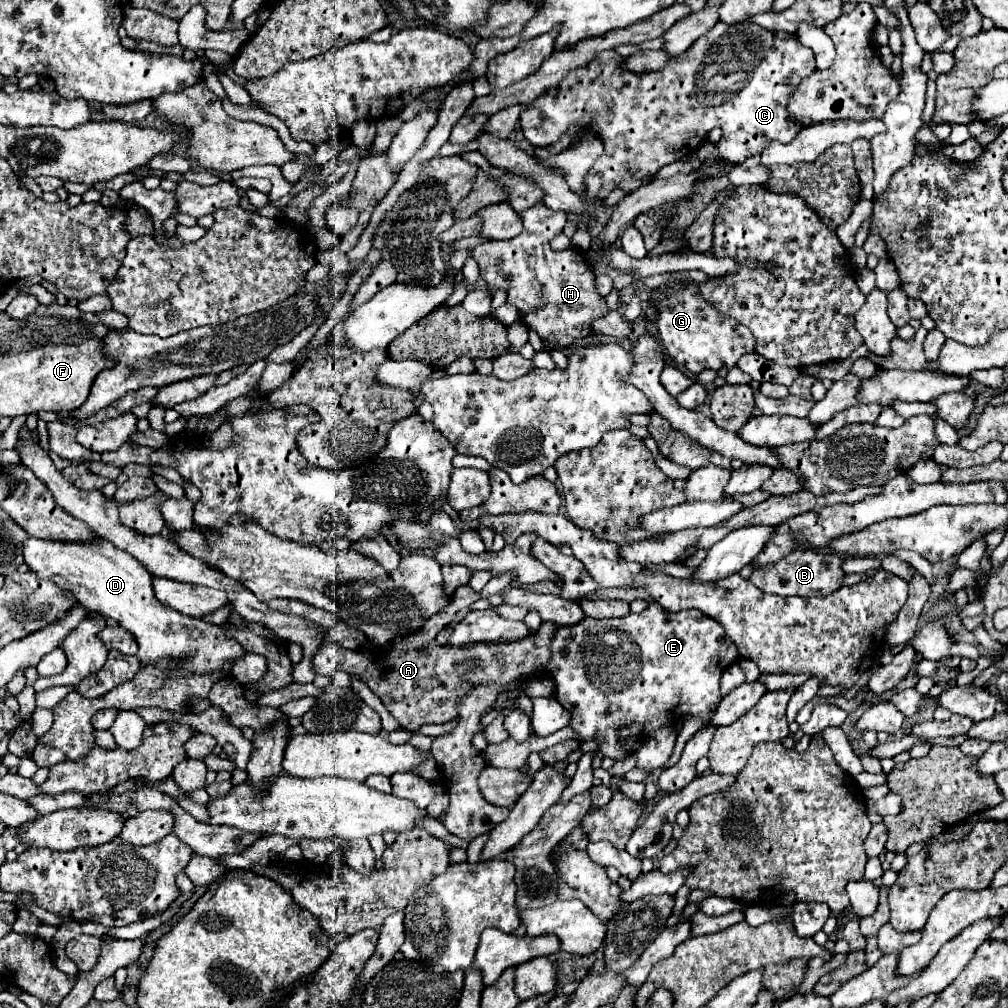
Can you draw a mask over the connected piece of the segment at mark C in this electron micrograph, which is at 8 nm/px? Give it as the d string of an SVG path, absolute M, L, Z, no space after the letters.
M717 22L701 36L701 40L695 40L681 56L671 58L667 66L657 72L635 74L623 70L621 56L615 50L597 54L589 64L575 68L569 72L569 76L565 76L565 80L561 80L561 84L549 92L543 92L533 104L529 104L527 110L521 112L521 128L533 146L553 144L567 132L571 124L581 124L583 128L593 130L603 140L605 154L599 156L589 170L585 192L591 198L605 200L615 188L621 188L627 194L635 192L645 182L653 180L663 166L693 154L715 126L723 130L719 154L733 164L741 164L749 156L761 154L773 140L789 144L803 126L799 120L789 116L787 104L801 80L813 74L813 70L813 50L805 48L795 36L765 30L753 22Z

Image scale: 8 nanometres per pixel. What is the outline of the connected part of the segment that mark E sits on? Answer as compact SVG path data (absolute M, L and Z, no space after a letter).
M657 602L649 604L641 614L629 614L621 620L595 620L585 618L581 624L573 628L557 628L557 636L553 638L553 660L549 662L549 676L557 684L555 698L563 708L567 708L571 716L571 728L577 730L585 740L597 736L601 744L599 750L613 758L623 760L627 752L619 748L619 742L637 736L645 738L649 732L655 732L661 726L673 726L681 716L699 716L705 726L709 724L713 712L711 706L717 706L719 696L719 680L725 670L725 652L729 650L729 664L739 660L737 646L733 640L725 640L725 630L713 618L703 612L691 608L683 612L669 612L661 608Z

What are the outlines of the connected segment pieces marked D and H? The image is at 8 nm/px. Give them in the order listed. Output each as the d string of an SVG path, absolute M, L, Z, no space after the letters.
M29 538L25 542L25 564L39 578L51 580L59 588L73 592L83 608L119 620L119 624L135 636L139 644L137 658L141 664L149 664L159 658L177 658L179 668L173 672L173 676L189 676L209 674L219 670L225 660L239 660L245 654L235 640L225 636L221 626L207 624L201 618L189 618L163 606L153 594L153 578L149 576L147 568L137 564L129 552L115 548L107 540L91 540L89 544L61 544L53 540Z
M545 204L521 212L523 232L509 240L481 244L473 250L479 262L481 278L489 288L507 290L507 302L519 308L519 320L535 330L543 342L555 348L571 348L579 338L593 336L593 320L603 318L609 308L595 290L595 274L589 272L585 254L581 250L553 252L549 240L563 232L567 224L565 212L555 212Z

